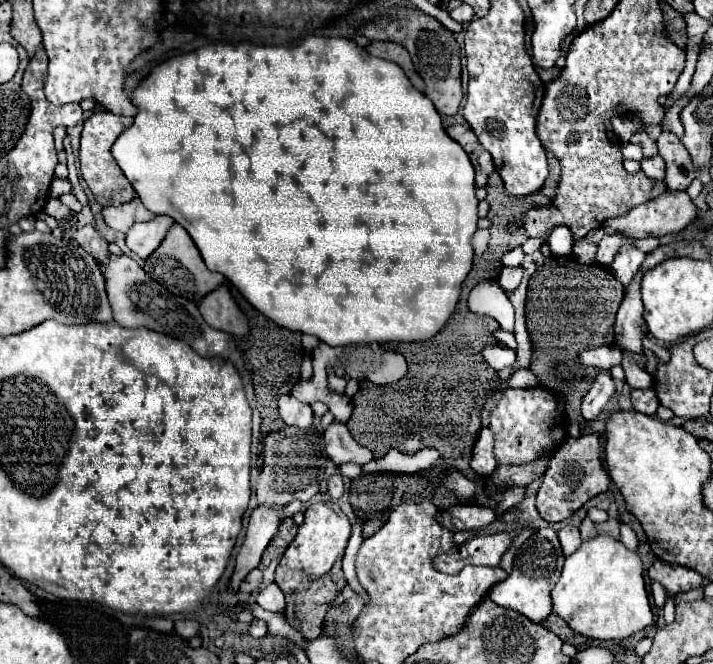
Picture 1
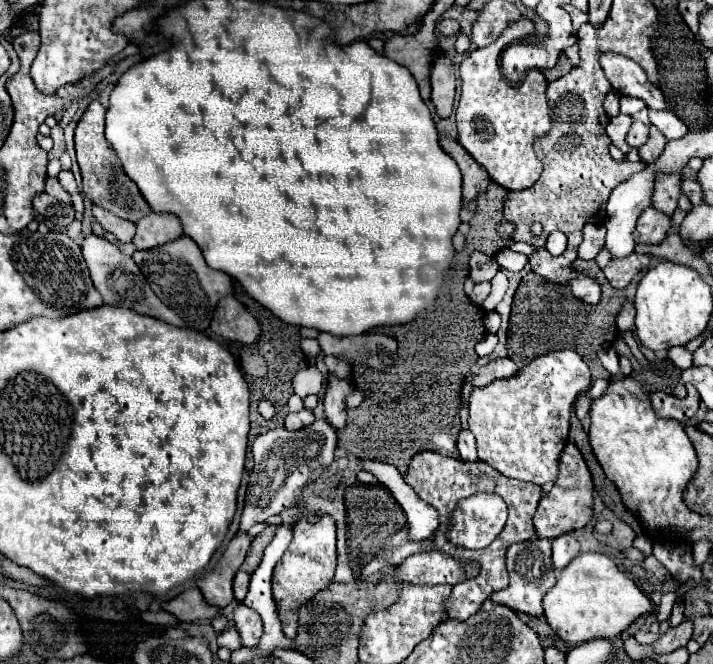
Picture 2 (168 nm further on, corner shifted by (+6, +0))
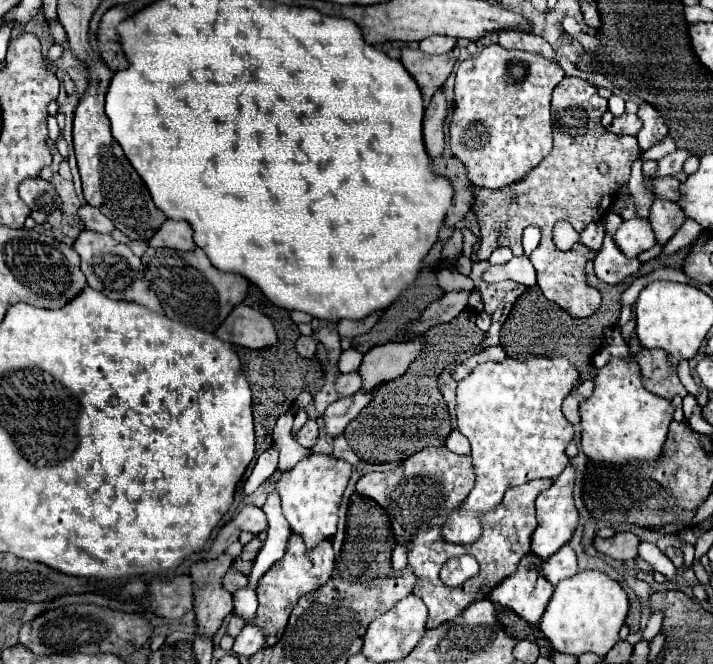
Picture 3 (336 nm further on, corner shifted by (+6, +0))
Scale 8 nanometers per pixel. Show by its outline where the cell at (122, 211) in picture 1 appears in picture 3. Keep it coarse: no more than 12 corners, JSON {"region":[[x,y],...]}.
{"region":[[90,205],[78,207],[76,213],[84,229],[96,233],[114,231],[114,223],[92,209]]}

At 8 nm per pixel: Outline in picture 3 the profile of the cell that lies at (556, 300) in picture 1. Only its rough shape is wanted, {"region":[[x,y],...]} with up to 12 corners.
{"region":[[634,277],[602,285],[592,317],[574,319],[538,287],[526,289],[500,331],[508,357],[568,357],[580,383],[620,319]]}

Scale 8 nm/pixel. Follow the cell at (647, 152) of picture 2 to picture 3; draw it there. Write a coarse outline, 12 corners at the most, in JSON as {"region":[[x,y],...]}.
{"region":[[642,101],[636,135],[640,151],[668,135],[666,119],[654,105]]}

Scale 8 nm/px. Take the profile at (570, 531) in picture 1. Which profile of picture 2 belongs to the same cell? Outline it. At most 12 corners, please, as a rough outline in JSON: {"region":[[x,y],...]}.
{"region":[[570,533],[552,541],[552,563],[556,569],[568,565],[580,553]]}

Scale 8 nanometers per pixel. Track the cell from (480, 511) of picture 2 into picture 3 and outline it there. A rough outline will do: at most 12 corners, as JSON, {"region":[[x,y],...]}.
{"region":[[566,357],[486,361],[458,383],[476,485],[446,541],[506,489],[556,479],[574,427]]}

